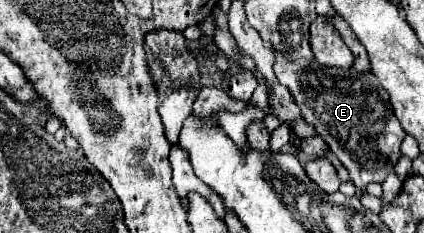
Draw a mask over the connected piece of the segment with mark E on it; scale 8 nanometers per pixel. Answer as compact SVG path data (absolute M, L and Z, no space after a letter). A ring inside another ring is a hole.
M280 51L274 57L278 83L290 89L304 121L318 131L330 151L342 161L350 173L350 181L362 191L370 181L384 181L402 157L400 145L406 133L394 117L388 93L378 79L370 71L358 73L356 69L324 67L314 59L288 61Z

